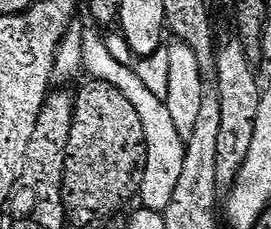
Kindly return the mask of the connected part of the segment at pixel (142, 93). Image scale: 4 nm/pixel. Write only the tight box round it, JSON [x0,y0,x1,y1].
[80,16,186,212]

